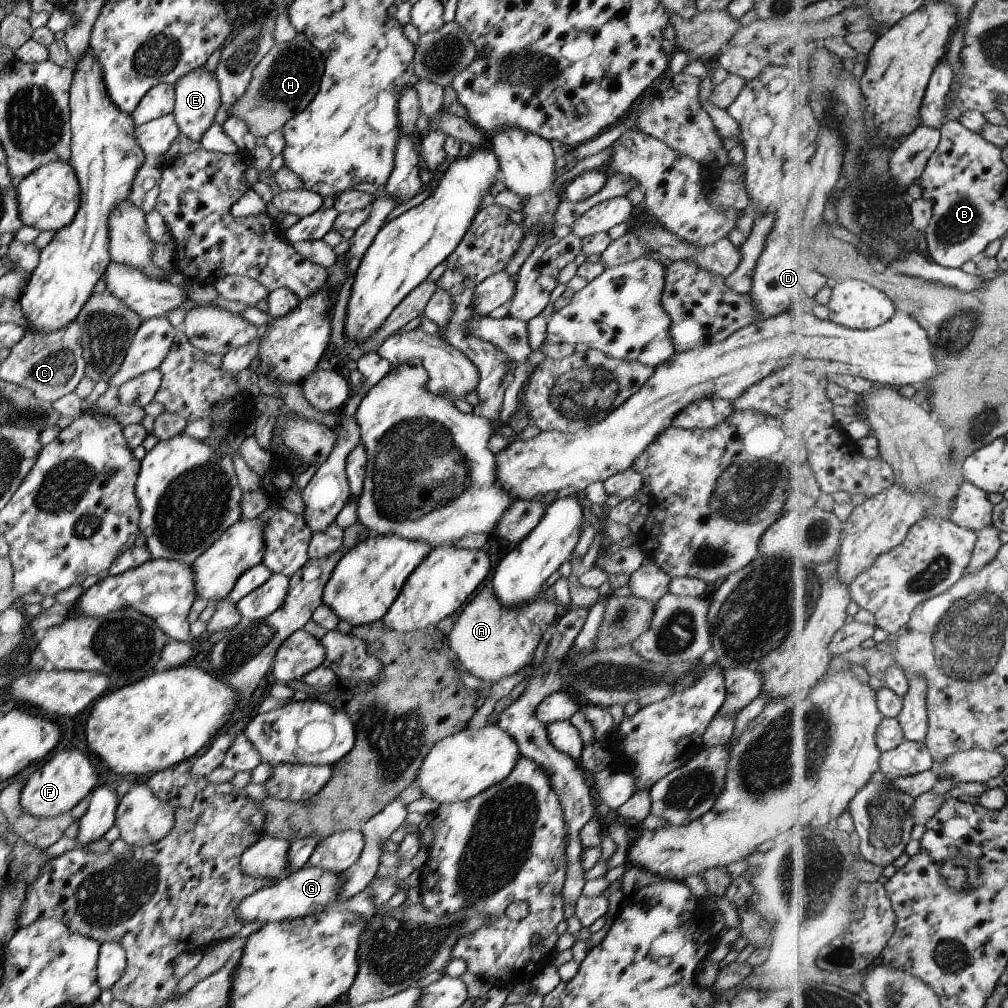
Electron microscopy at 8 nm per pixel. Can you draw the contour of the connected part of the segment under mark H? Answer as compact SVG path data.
M296 34L299 38L293 38L291 42L274 43L269 48L267 54L259 60L259 63L253 68L251 81L247 84L245 92L237 102L231 106L227 113L229 121L243 120L247 124L247 130L255 137L267 137L271 132L280 130L285 122L288 122L295 114L304 110L315 97L320 79L323 77L323 57L316 47L313 47L301 34Z

